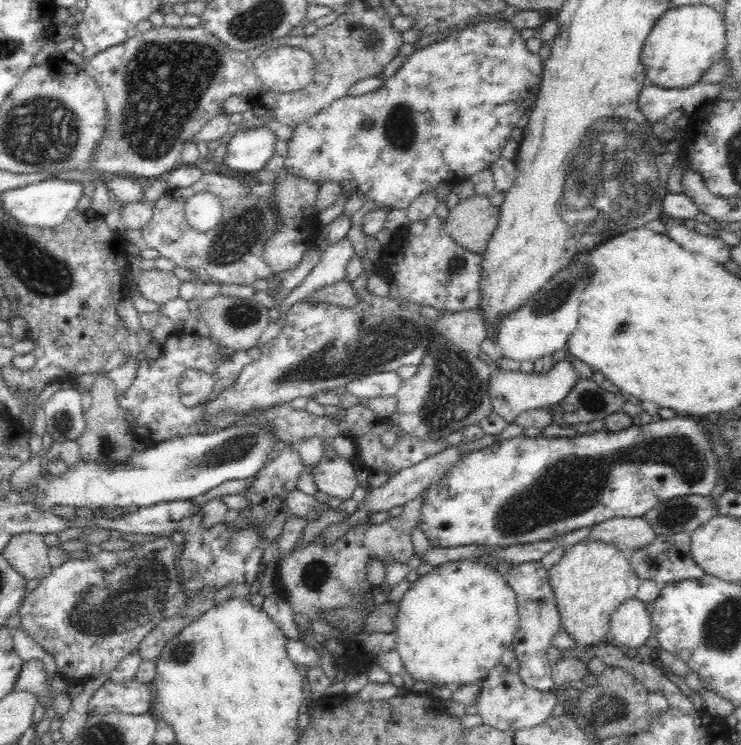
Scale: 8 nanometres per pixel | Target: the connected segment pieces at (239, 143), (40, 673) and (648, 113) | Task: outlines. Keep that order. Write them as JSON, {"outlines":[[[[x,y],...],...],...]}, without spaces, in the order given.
{"outlines":[[[[248,125],[244,130],[234,133],[223,161],[228,168],[255,173],[264,169],[274,156],[276,142],[278,136],[275,128]]],[[[30,660],[23,664],[21,672],[18,674],[12,690],[28,691],[36,695],[36,704],[43,707],[47,712],[47,718],[50,722],[61,718],[52,707],[52,692],[50,690],[52,679],[48,680],[47,673],[44,670],[44,664],[38,660]]],[[[694,83],[688,88],[671,89],[658,85],[644,85],[639,94],[639,108],[642,115],[651,123],[660,122],[674,110],[683,110],[692,116],[698,107],[724,90],[722,83]]]]}

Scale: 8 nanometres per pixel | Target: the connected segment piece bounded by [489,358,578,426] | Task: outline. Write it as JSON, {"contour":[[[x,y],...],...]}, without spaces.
{"contour":[[[565,358],[544,374],[524,374],[520,371],[508,371],[498,366],[493,366],[491,376],[490,397],[493,404],[493,413],[500,416],[506,426],[515,424],[515,418],[526,411],[543,409],[548,406],[555,406],[571,392],[572,386],[576,384],[578,376],[572,368],[570,361]]]}

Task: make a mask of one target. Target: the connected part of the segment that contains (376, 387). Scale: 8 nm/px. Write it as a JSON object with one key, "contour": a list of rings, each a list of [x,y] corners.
{"contour":[[[379,372],[348,382],[340,391],[348,392],[360,399],[394,397],[400,388],[401,380],[392,372]]]}

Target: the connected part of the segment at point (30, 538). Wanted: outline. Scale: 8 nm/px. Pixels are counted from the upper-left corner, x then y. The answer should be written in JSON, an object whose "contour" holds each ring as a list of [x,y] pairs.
{"contour":[[[18,533],[8,541],[2,555],[24,577],[24,581],[37,579],[40,582],[53,569],[46,553],[48,547],[41,534]]]}

